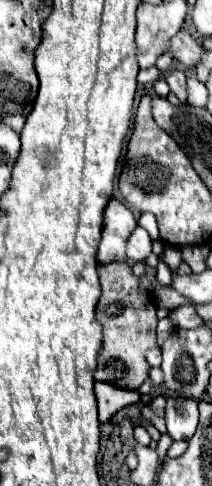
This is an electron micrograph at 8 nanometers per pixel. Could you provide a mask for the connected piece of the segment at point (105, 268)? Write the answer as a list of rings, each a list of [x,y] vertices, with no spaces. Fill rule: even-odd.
[[[114,261],[114,263],[100,263],[98,265],[102,295],[96,309],[96,315],[104,327],[104,347],[98,359],[98,369],[94,379],[110,383],[122,389],[138,389],[146,379],[150,365],[146,361],[146,353],[156,343],[156,303],[150,293],[140,289],[140,279],[132,273],[128,261]]]

